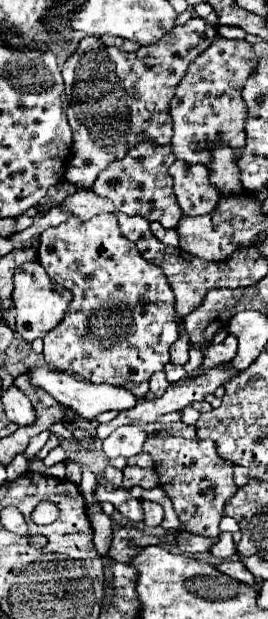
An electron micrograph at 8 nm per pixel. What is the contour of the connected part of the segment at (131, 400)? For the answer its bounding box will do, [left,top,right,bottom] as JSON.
[27,366,137,420]

